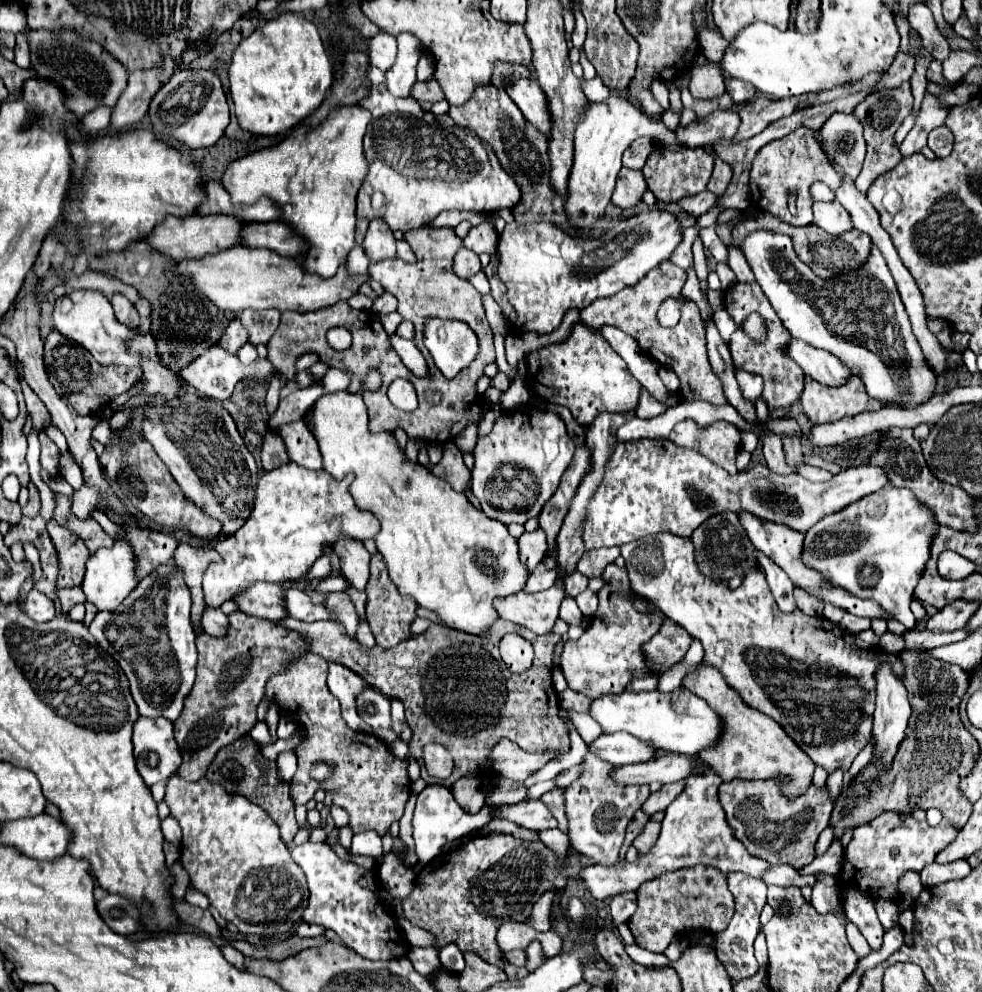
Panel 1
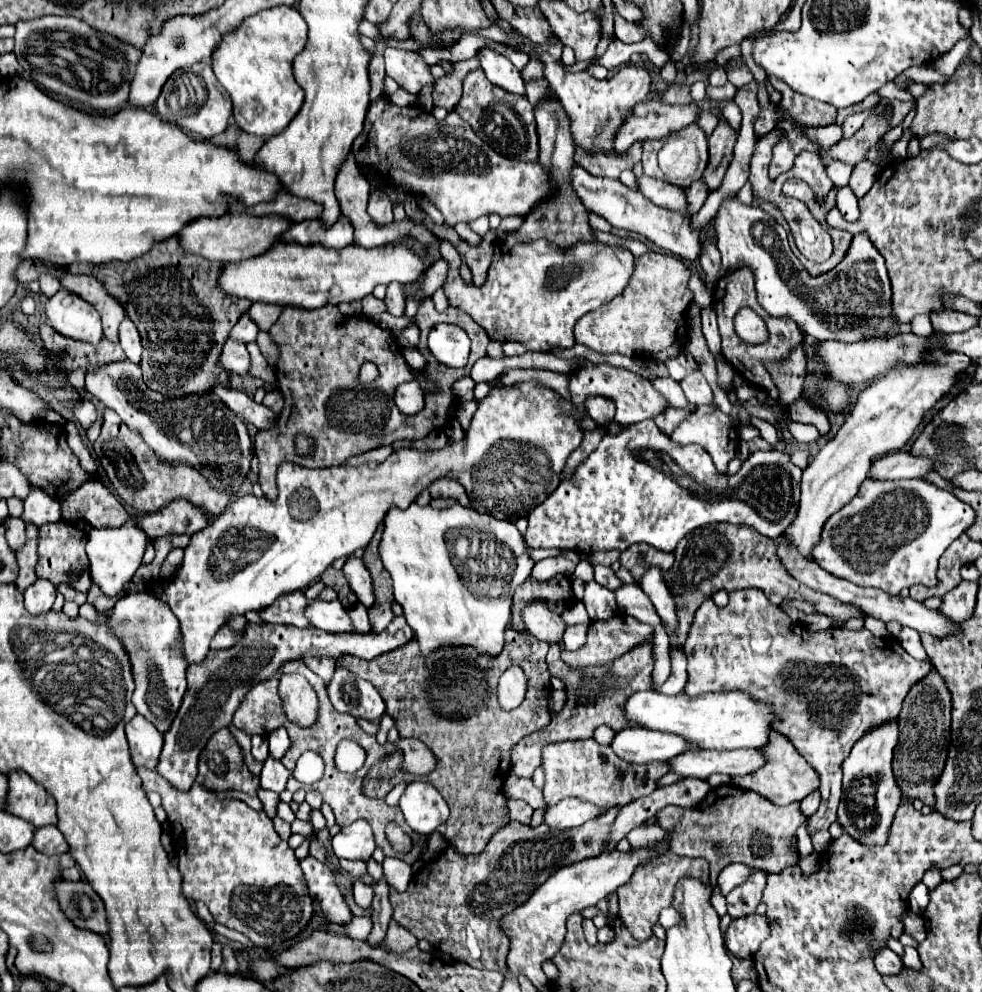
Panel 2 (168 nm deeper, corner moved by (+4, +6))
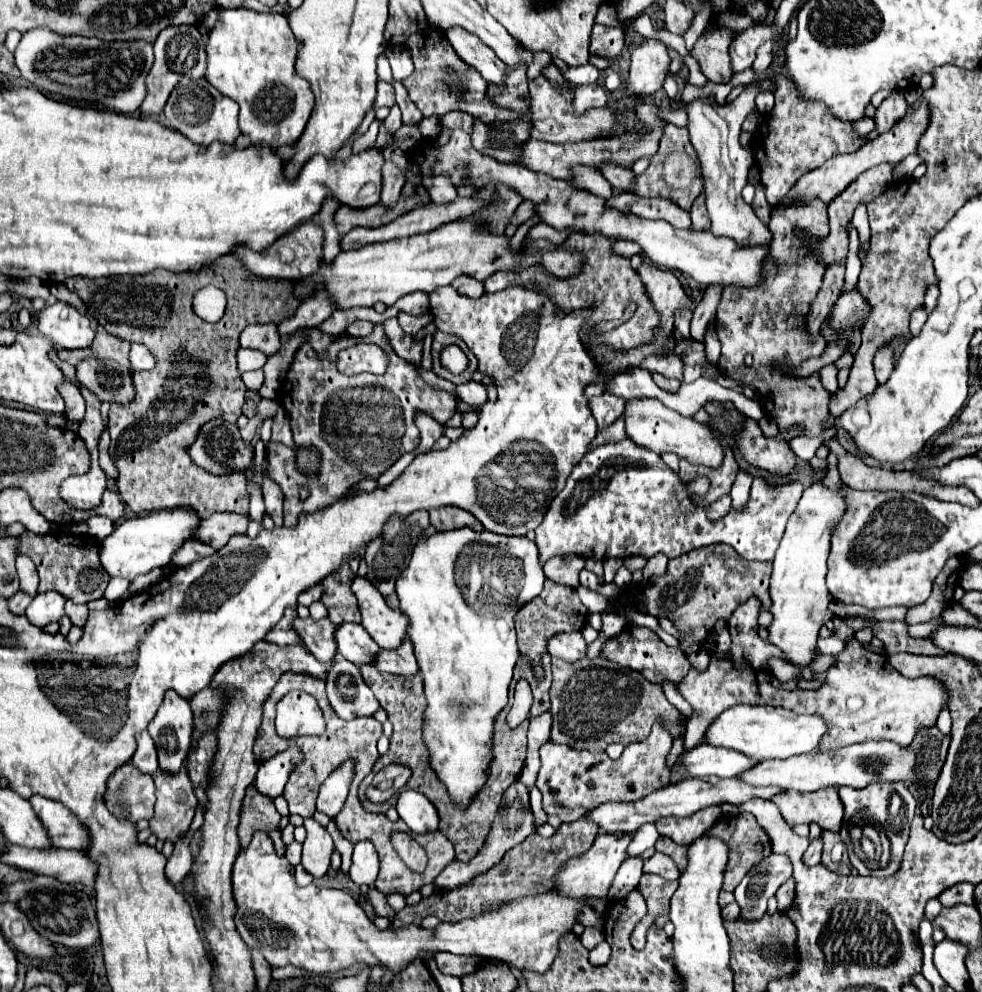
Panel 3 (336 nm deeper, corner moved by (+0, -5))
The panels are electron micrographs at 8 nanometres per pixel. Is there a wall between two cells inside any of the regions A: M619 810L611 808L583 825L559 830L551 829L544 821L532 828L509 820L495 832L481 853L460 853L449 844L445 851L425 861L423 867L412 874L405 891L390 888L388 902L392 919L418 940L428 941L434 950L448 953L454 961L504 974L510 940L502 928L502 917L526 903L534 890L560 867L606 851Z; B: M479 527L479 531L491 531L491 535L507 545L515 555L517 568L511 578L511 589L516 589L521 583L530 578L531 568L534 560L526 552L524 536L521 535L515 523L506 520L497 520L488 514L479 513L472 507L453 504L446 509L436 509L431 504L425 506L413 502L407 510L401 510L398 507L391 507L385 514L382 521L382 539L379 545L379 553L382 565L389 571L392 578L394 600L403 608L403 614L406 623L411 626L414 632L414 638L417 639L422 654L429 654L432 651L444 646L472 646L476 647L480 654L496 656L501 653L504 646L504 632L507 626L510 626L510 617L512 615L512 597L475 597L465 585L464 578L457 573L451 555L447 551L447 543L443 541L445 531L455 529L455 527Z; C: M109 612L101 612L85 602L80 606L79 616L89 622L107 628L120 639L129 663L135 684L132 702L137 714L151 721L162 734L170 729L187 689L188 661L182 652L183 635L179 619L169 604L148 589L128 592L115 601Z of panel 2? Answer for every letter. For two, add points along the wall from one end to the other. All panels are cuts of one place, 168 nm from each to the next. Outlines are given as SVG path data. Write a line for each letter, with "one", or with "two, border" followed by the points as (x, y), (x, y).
A: one
B: one
C: one

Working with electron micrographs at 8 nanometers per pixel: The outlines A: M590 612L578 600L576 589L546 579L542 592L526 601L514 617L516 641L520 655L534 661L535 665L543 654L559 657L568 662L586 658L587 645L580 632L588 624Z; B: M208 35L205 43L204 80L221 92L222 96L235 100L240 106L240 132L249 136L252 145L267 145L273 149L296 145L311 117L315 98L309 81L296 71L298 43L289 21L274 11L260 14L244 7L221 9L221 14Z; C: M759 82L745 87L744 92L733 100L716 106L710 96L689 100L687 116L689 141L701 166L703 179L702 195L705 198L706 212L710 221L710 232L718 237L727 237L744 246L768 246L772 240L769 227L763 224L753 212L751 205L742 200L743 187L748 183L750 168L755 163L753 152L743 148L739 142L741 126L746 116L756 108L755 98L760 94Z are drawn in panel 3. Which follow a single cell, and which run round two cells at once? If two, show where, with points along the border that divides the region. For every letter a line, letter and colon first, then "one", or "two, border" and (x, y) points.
A: two, border (579, 631), (564, 631), (560, 634), (555, 634), (547, 642), (548, 651)
B: one
C: one

